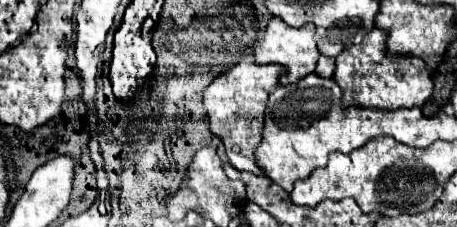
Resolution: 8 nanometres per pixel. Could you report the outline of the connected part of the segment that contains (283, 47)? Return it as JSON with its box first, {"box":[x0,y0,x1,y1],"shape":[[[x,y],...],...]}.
{"box":[255,18,319,84],"shape":[[[271,18],[263,38],[255,44],[255,58],[259,64],[283,64],[287,68],[283,74],[283,84],[299,82],[307,74],[315,72],[317,66],[319,48],[315,42],[315,26],[305,24],[301,28],[291,28],[281,18]]]}

